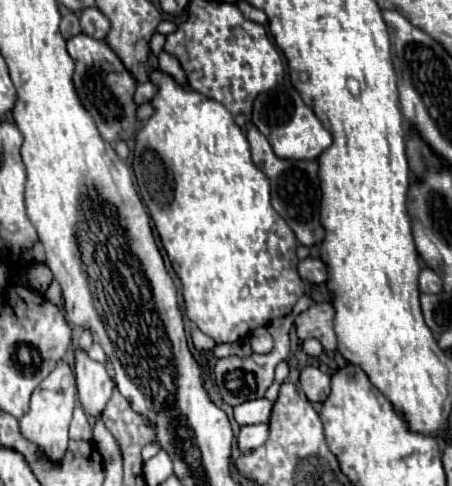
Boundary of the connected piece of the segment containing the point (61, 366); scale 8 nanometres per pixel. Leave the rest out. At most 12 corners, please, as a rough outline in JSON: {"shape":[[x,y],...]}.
{"shape":[[66,361],[34,389],[20,431],[60,461],[76,405]]}

